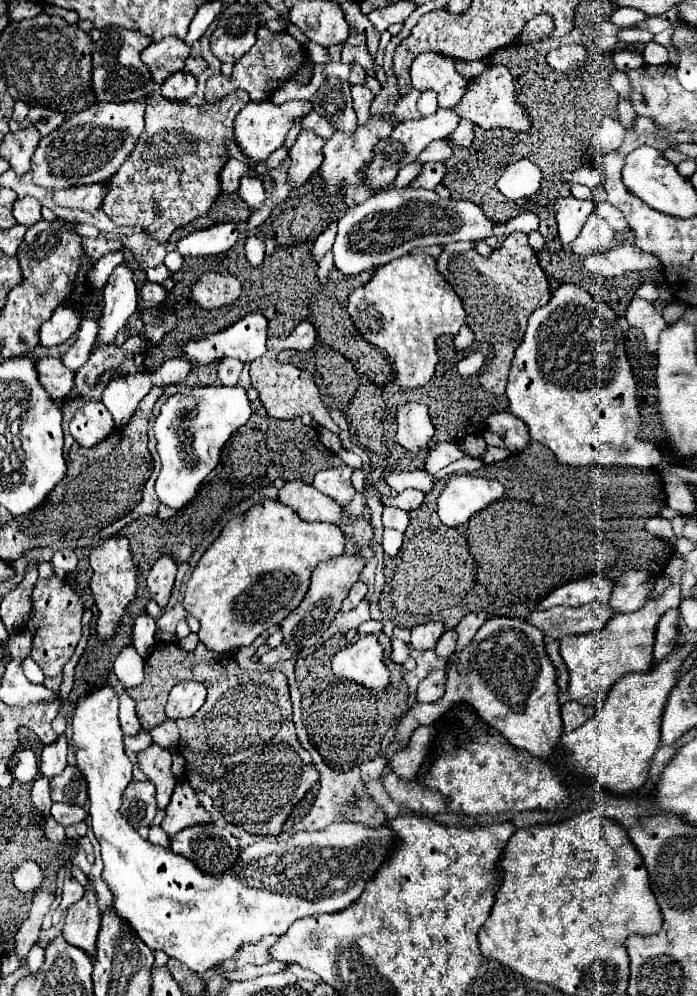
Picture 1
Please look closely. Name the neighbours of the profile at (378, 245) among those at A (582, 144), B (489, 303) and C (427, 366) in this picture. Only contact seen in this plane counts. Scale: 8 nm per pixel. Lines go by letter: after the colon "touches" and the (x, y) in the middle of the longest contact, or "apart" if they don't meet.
A: touches (484, 213)
B: touches (519, 231)
C: touches (391, 260)

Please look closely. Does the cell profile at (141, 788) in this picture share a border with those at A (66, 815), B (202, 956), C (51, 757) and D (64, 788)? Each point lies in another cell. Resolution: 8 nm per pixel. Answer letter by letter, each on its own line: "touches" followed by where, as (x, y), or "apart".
A: apart
B: touches (120, 807)
C: apart
D: apart

